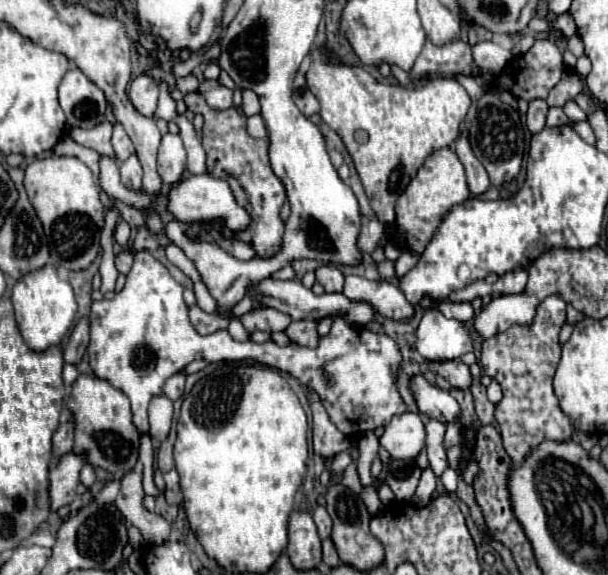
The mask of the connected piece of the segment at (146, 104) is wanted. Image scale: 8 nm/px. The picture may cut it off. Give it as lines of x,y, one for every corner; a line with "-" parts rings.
142,74
136,80
132,80
130,90
128,90
128,98
134,104
134,108
142,114
142,116
152,116
156,110
156,102
158,102
158,84
156,80
152,80
150,76

